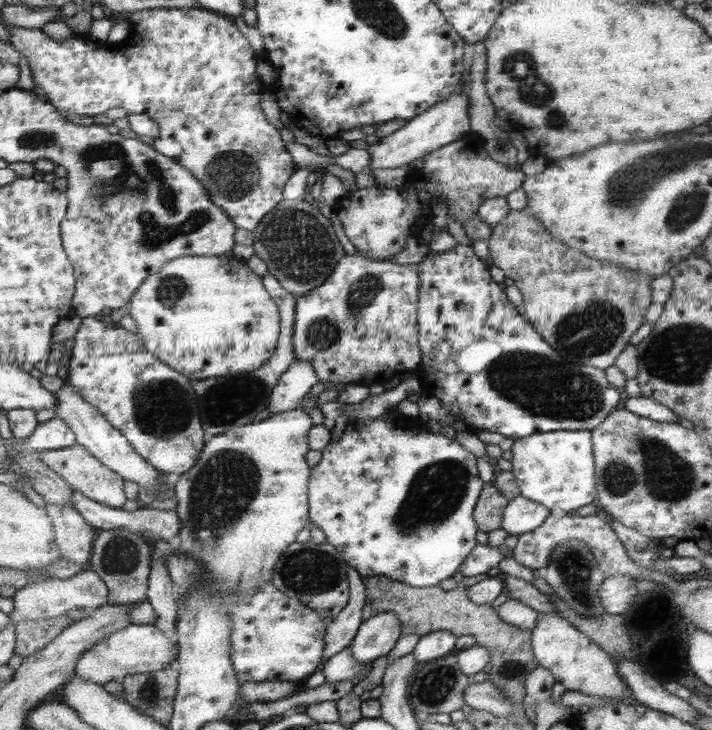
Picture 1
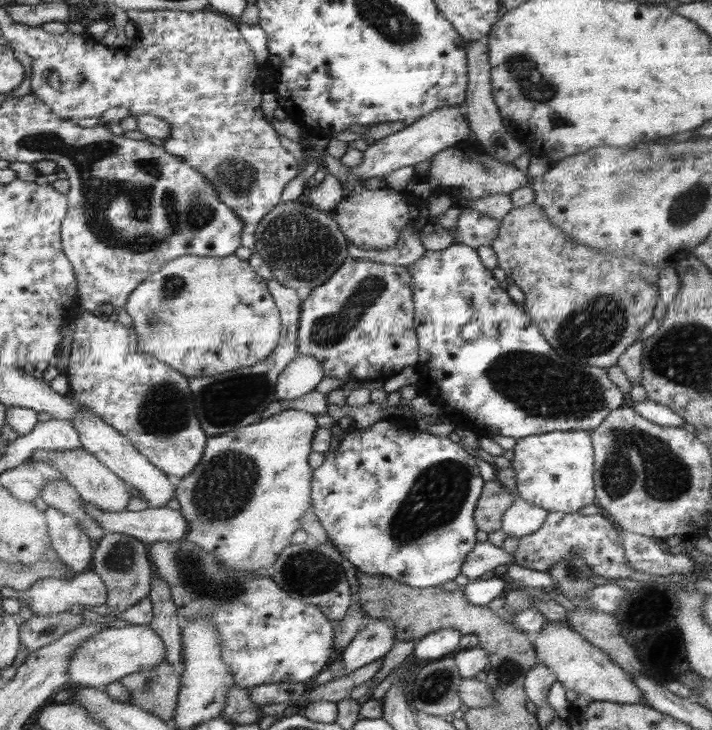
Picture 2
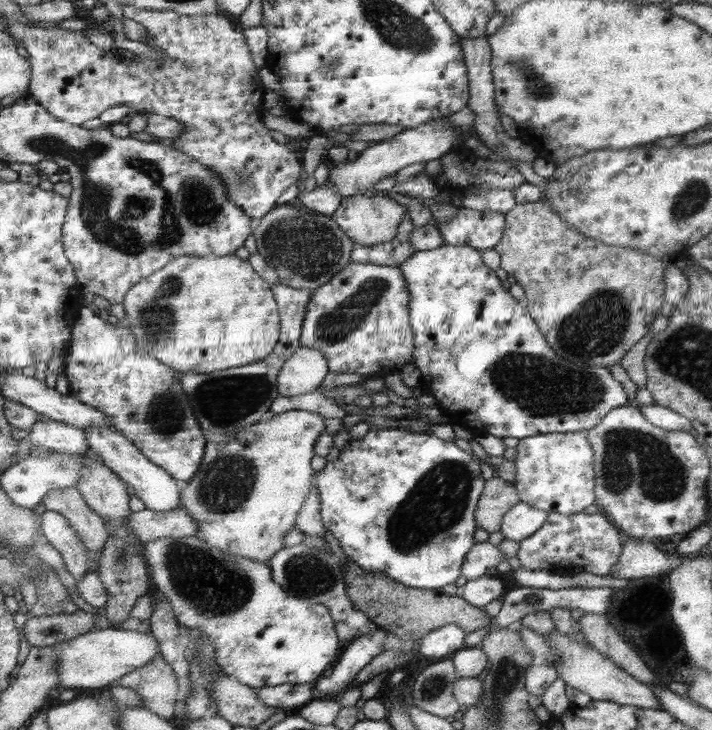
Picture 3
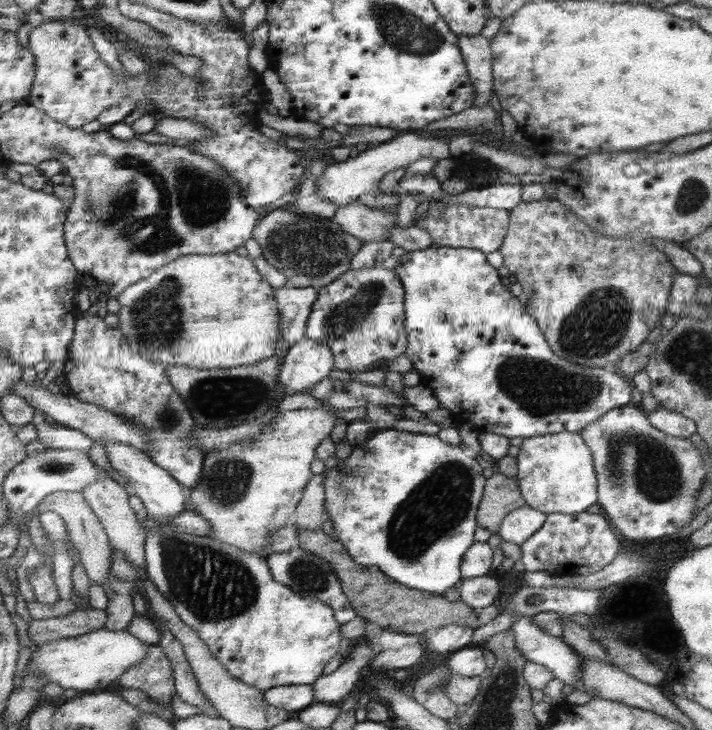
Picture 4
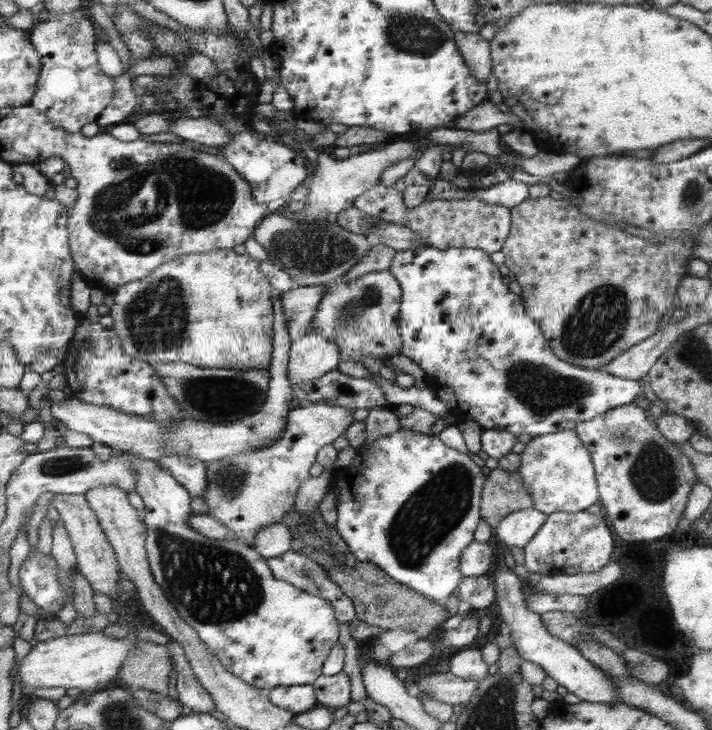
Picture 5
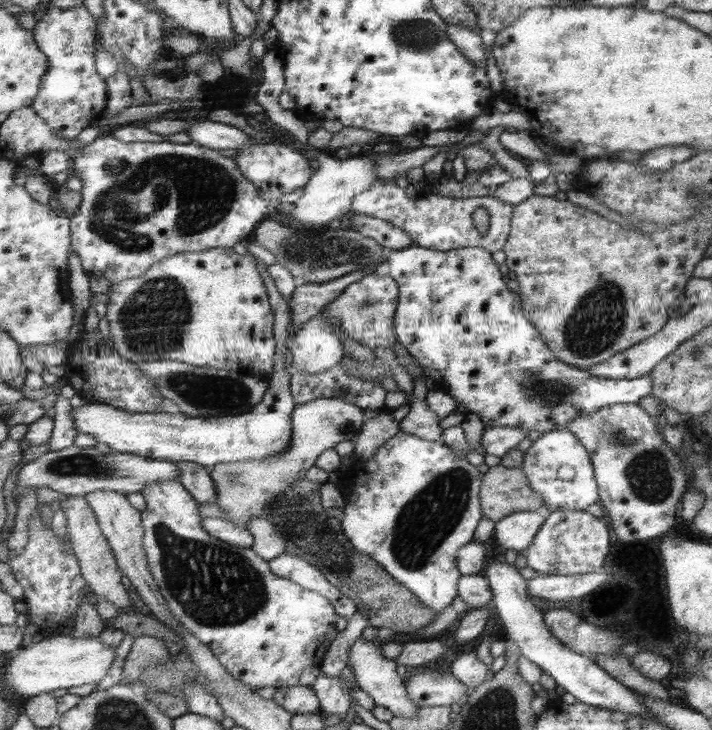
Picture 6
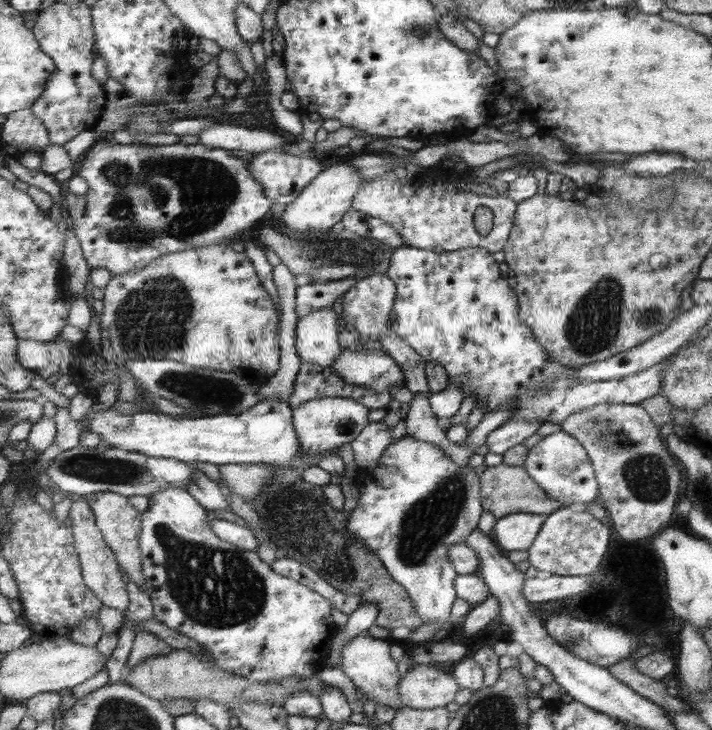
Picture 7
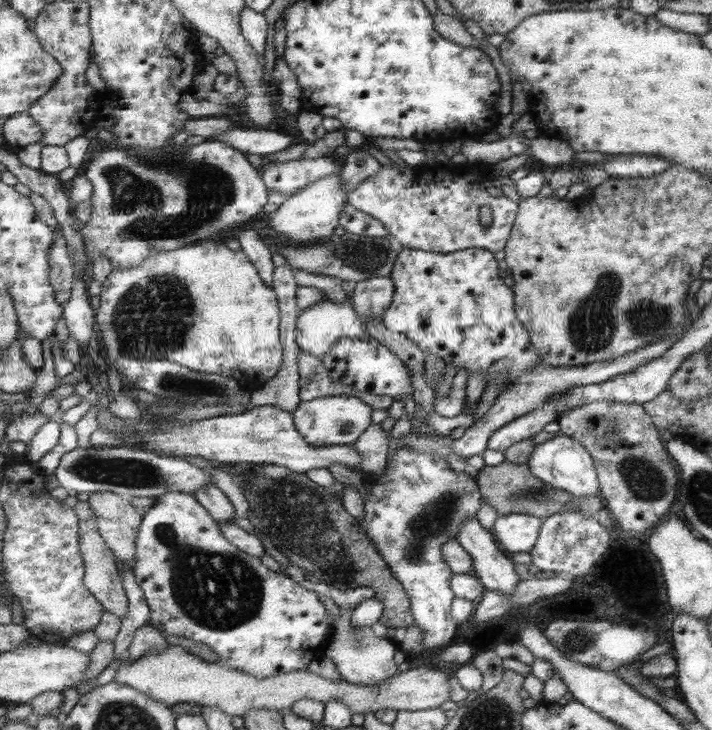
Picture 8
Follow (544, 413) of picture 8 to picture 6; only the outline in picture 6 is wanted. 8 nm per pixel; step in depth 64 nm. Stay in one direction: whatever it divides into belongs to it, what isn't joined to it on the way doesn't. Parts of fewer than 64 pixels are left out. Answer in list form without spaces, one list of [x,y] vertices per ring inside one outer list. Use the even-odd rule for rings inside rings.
[[[495,426],[485,427],[480,440],[481,453],[501,458],[507,450],[515,448],[527,432],[519,427]]]

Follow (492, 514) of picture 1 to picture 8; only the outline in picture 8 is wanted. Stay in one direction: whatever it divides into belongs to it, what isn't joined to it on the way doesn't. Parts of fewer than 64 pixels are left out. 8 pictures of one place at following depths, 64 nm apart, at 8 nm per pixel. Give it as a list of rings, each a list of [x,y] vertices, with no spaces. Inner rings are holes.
[[[504,460],[497,466],[484,465],[478,470],[476,484],[480,485],[481,501],[489,504],[496,511],[497,517],[525,513],[544,520],[546,517],[562,514],[562,512],[580,512],[587,519],[595,518],[597,513],[603,509],[601,500],[597,498],[599,494],[572,496],[572,494],[552,488],[551,485],[533,476],[526,463],[515,464]]]

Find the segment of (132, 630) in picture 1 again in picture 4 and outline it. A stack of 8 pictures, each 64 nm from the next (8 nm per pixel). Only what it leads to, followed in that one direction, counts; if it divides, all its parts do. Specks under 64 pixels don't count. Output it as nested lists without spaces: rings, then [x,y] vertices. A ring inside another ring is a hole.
[[[103,628],[38,646],[37,651],[31,654],[33,672],[37,672],[37,676],[41,676],[45,682],[57,684],[63,689],[73,688],[78,693],[96,692],[115,678],[120,678],[129,667],[141,662],[148,654],[149,647],[151,645],[141,643],[125,631],[109,632]]]

